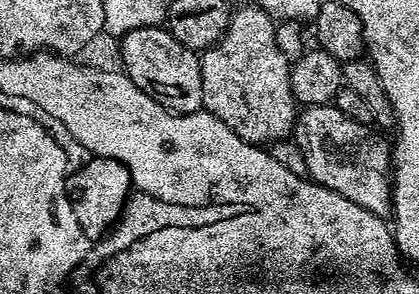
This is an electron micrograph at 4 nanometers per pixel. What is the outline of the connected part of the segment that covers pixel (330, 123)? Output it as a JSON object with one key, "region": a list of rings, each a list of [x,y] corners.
{"region":[[[333,103],[304,106],[293,122],[291,134],[299,151],[303,151],[303,159],[307,159],[307,171],[312,180],[343,195],[343,199],[351,199],[351,203],[359,203],[359,207],[367,211],[385,215],[391,209],[391,145],[380,136],[384,137],[373,125],[364,125],[355,119],[347,119],[343,111],[339,111]]]}

